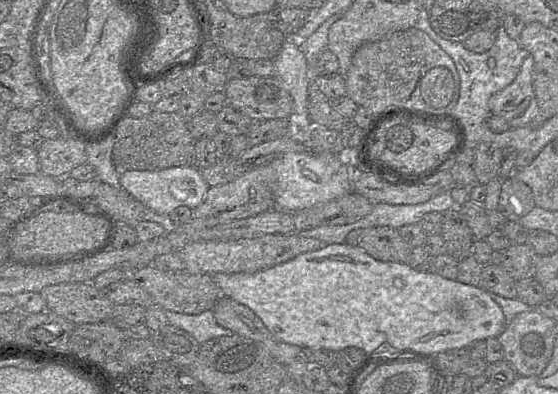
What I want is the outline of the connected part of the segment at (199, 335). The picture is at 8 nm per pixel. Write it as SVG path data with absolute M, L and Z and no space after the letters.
M165 311L168 324L182 329L190 334L199 344L205 343L213 338L230 336L234 333L220 326L214 317L213 311L204 311L197 315L187 315Z

